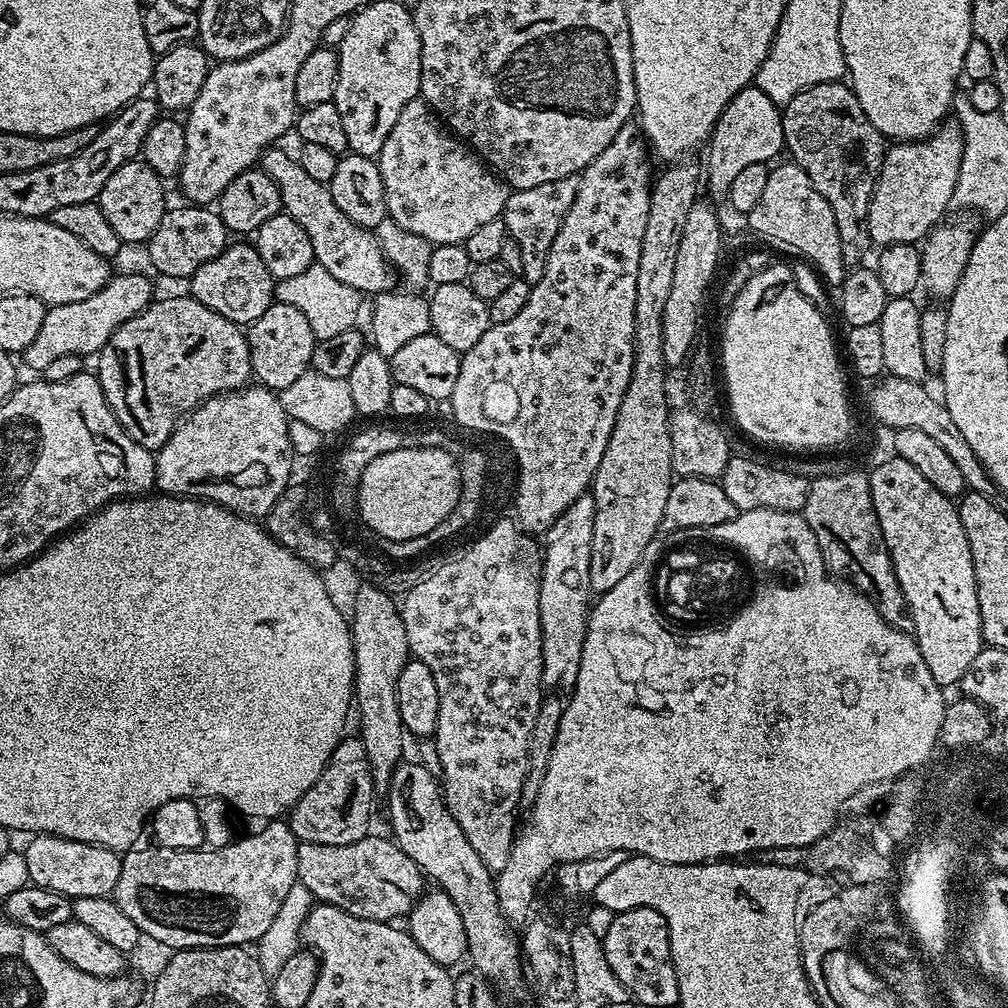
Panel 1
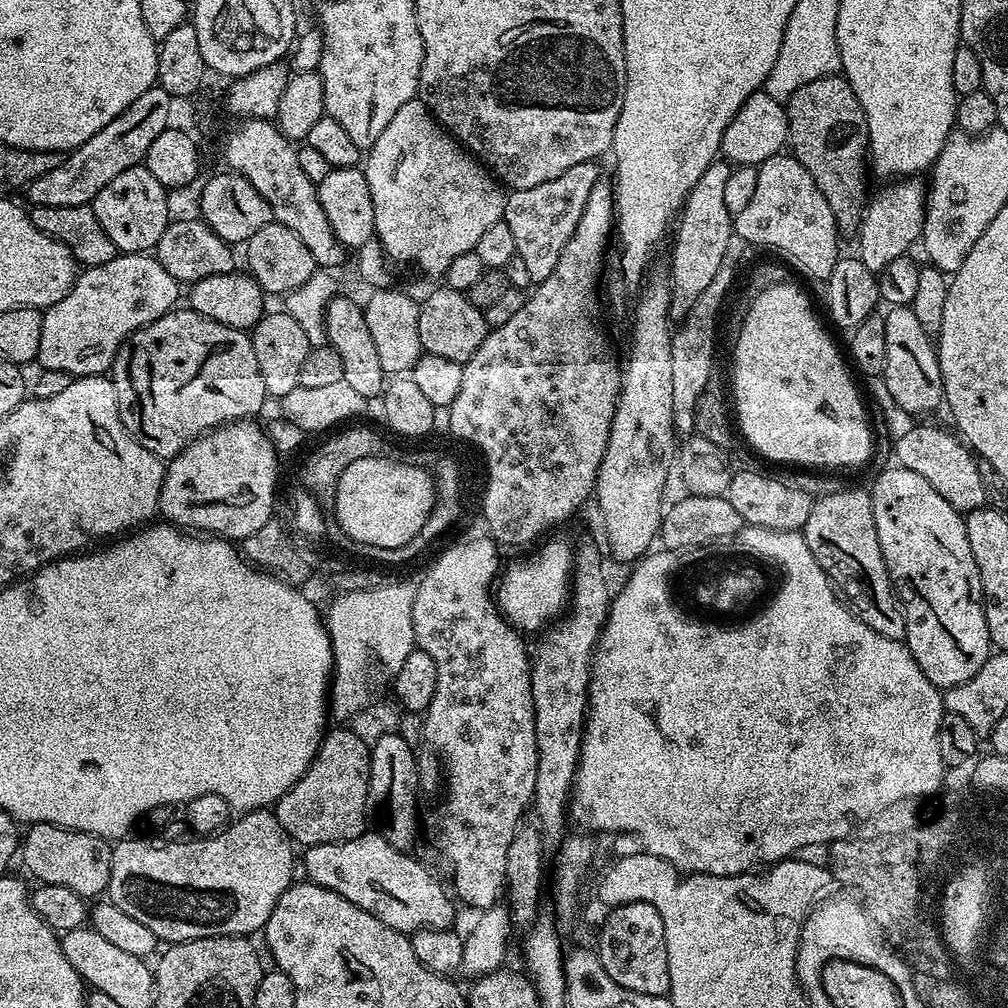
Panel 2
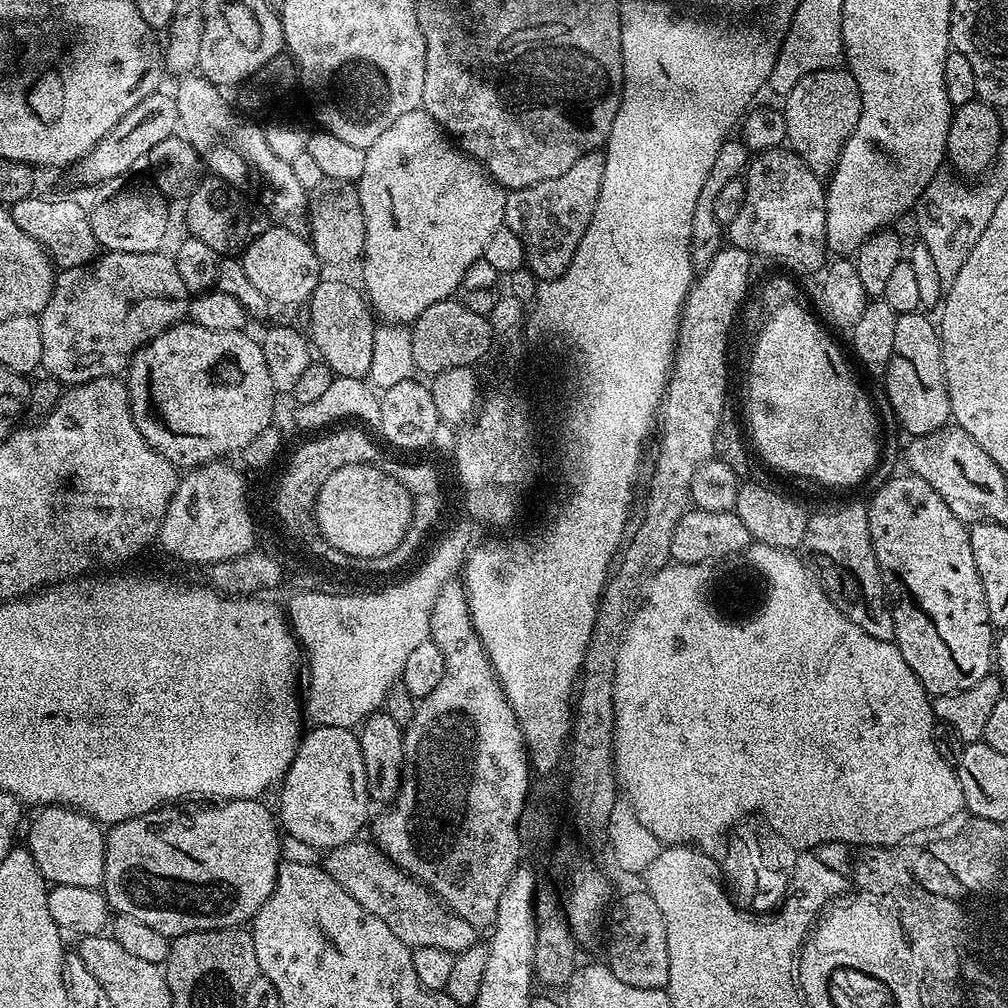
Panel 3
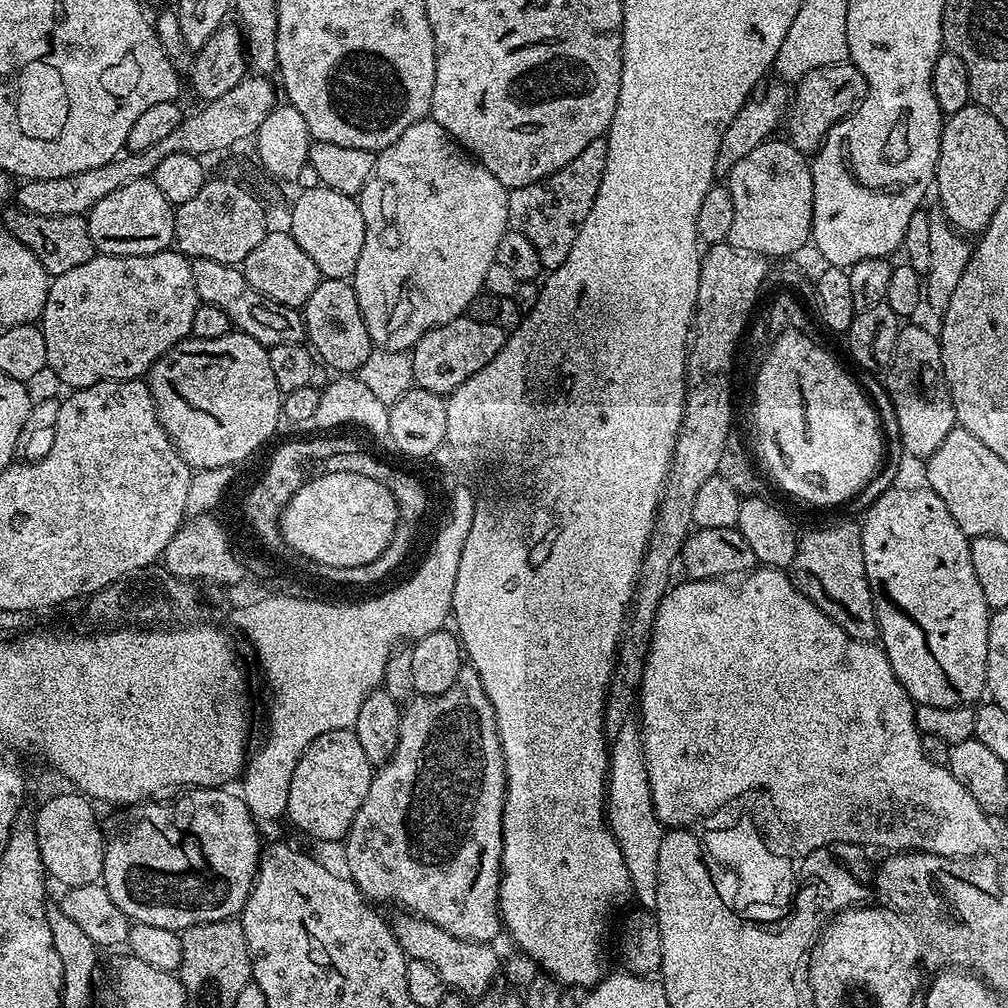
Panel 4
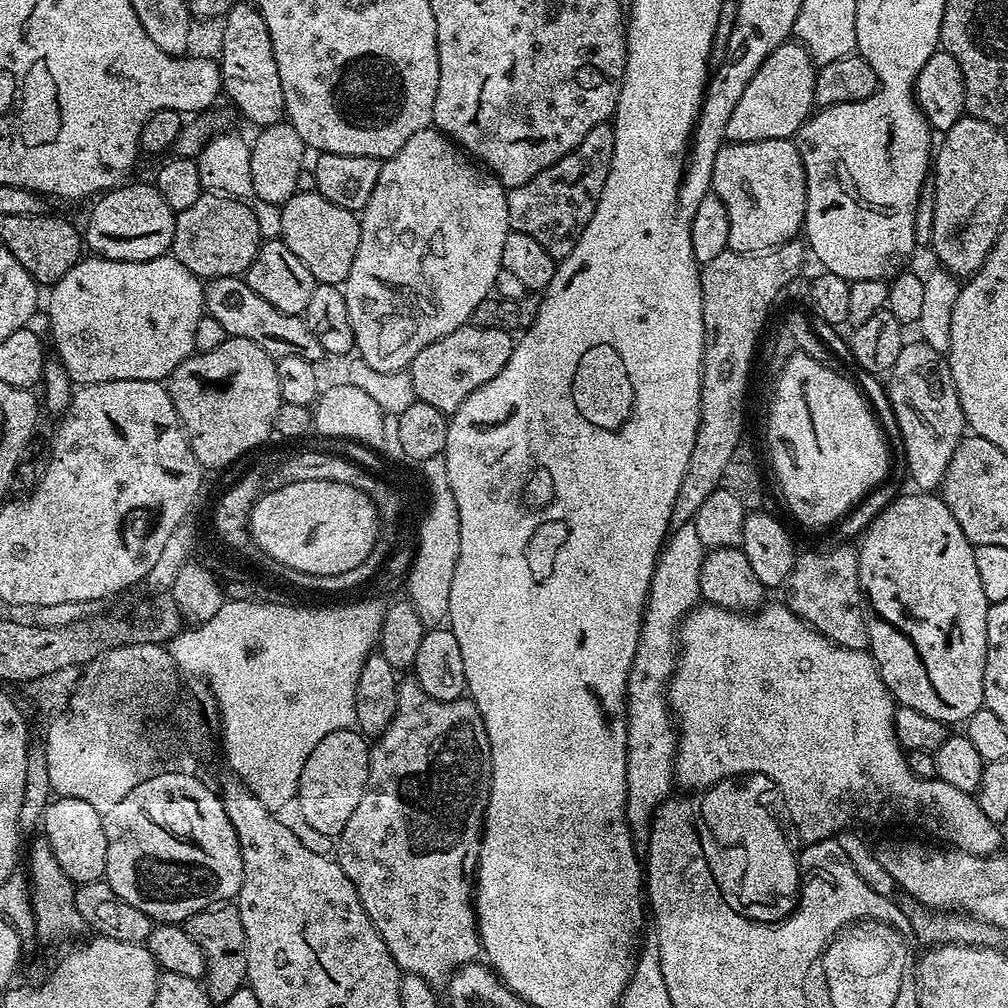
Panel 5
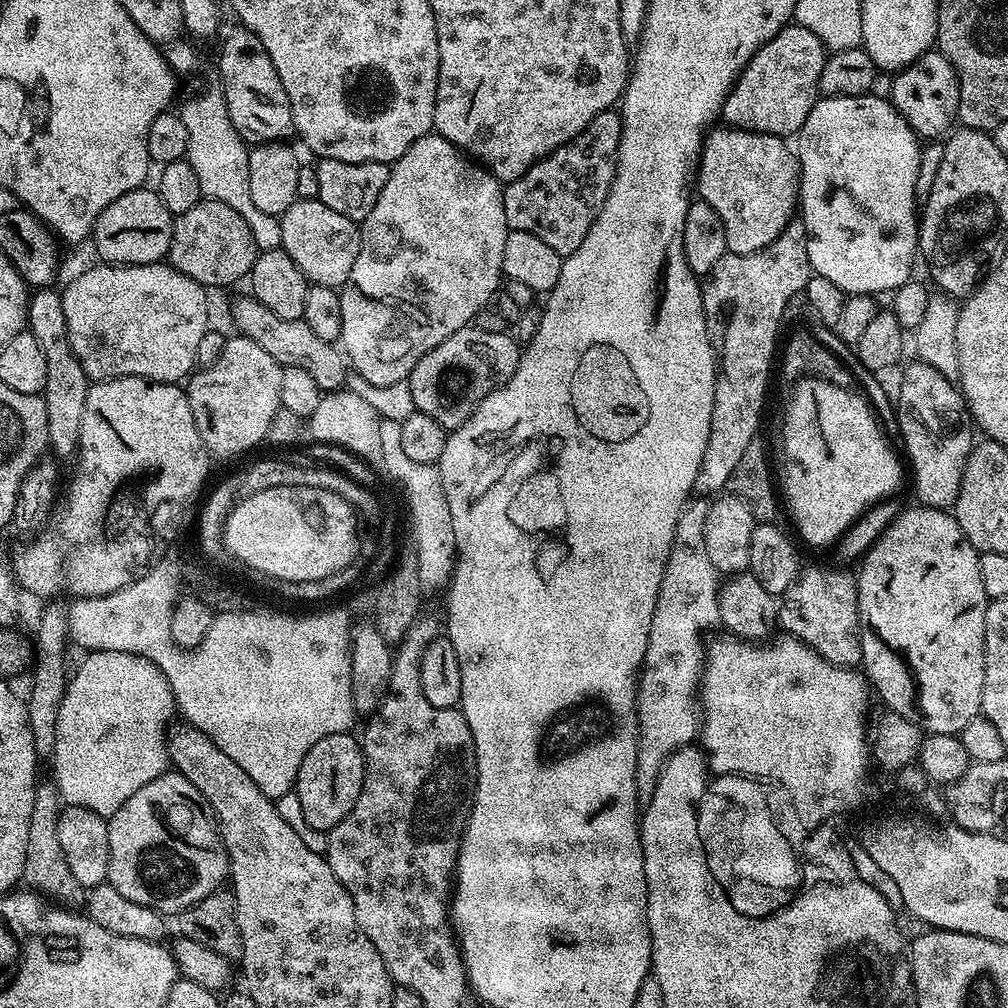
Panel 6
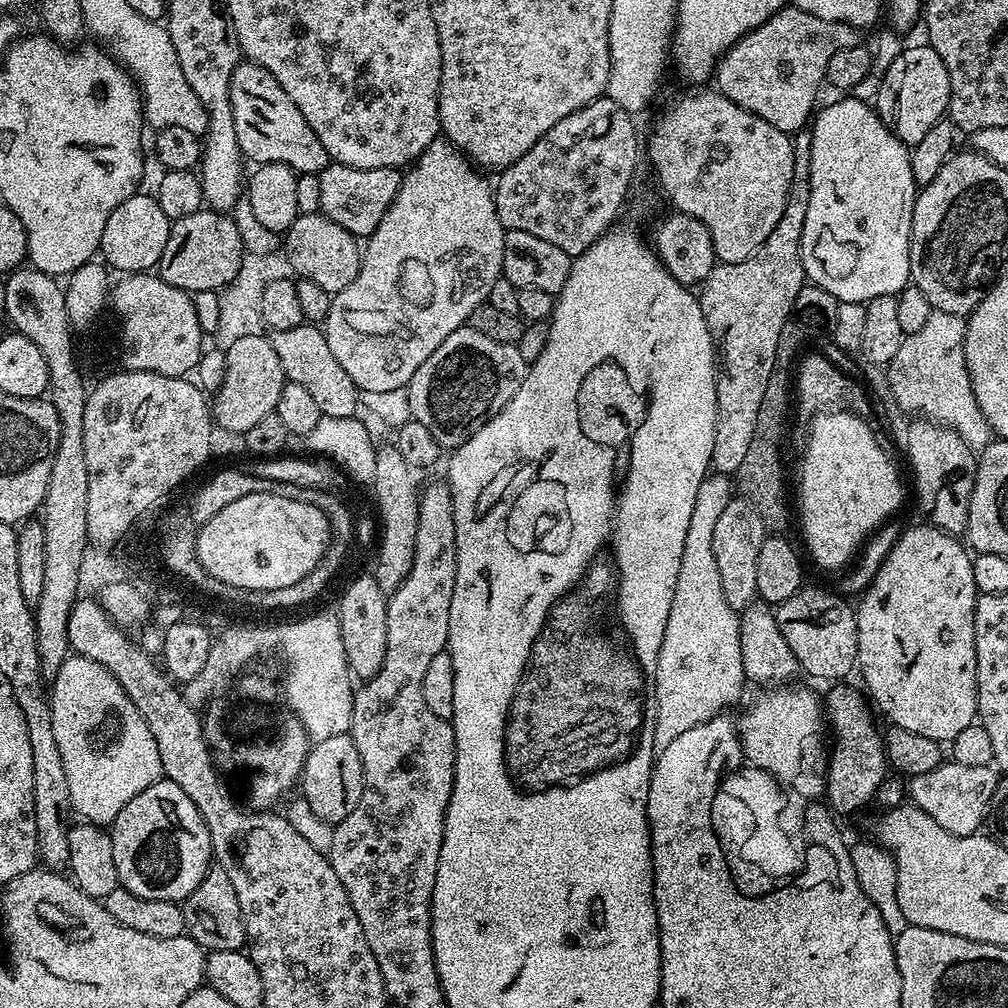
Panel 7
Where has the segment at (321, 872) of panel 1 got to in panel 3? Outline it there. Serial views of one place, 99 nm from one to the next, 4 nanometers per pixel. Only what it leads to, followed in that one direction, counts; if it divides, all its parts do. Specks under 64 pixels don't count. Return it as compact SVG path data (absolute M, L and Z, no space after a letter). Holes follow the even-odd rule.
M353 842L331 849L322 860L324 871L374 918L382 918L398 938L409 948L441 948L453 954L464 952L477 943L478 930L470 922L458 918L445 908L424 885L407 876L396 863L389 860L375 843Z

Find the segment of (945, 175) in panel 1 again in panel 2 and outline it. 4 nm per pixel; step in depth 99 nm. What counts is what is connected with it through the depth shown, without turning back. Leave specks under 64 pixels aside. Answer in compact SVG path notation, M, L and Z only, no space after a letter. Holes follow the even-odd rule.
M904 178L893 188L884 188L871 197L864 216L860 219L860 252L858 258L866 266L866 270L879 273L894 258L905 255L912 243L921 239L924 231L924 210L926 207L926 184L920 178Z

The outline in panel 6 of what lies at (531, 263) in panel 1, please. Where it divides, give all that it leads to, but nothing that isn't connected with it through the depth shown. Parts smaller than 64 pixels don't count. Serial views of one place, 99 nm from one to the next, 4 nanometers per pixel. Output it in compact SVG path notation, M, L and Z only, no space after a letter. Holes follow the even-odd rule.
M609 110L598 114L570 142L558 146L549 156L530 165L526 174L503 185L506 222L514 232L534 234L561 258L574 254L582 238L598 218L608 197L616 173L616 155L620 149L622 121L620 113Z

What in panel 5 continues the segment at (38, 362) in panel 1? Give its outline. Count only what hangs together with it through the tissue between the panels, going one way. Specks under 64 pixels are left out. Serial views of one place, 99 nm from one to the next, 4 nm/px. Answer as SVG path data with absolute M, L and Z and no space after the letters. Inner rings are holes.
M95 254L87 258L81 258L74 267L64 275L64 277L51 285L48 296L48 328L52 331L52 344L56 347L55 359L66 366L66 374L70 374L73 385L83 386L86 384L97 384L98 382L118 382L119 380L158 380L167 381L172 371L186 359L187 356L196 352L194 346L194 334L198 330L198 322L206 314L204 306L204 284L201 277L195 276L182 262L178 262L176 257L165 254L153 260L143 260L142 262L126 262L125 260L107 260L104 256Z

